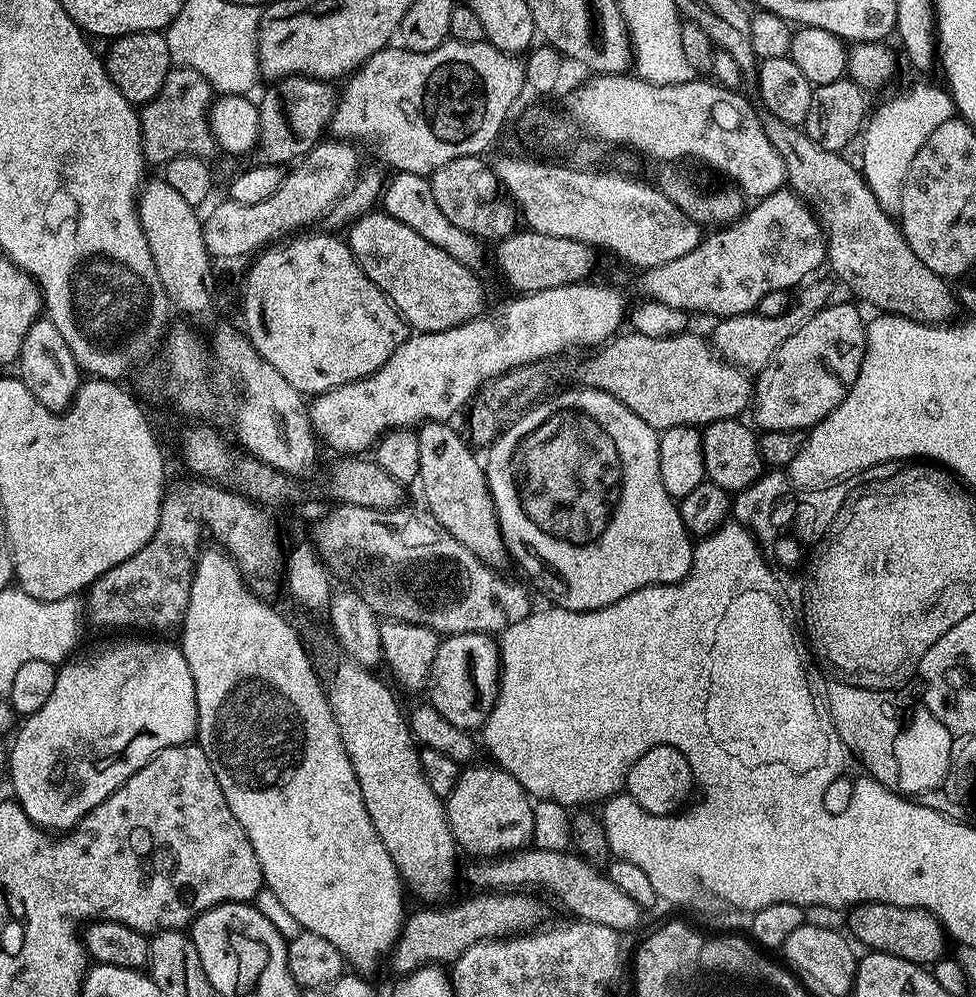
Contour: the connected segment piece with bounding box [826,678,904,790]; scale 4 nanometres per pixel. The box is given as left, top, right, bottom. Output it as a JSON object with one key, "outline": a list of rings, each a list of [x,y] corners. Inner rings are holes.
{"outline":[[[829,679],[828,684],[828,704],[826,700],[826,711],[829,720],[832,721],[832,729],[840,736],[845,749],[854,751],[860,755],[860,760],[868,764],[873,760],[874,763],[880,764],[885,760],[888,767],[888,777],[886,783],[889,788],[898,789],[898,762],[894,759],[894,742],[898,742],[902,737],[900,730],[900,719],[903,718],[904,712],[900,709],[900,692],[896,690],[881,690],[879,688],[860,688],[858,685],[845,684],[841,680]]]}

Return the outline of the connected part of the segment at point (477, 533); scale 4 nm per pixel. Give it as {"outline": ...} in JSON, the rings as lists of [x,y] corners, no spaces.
{"outline":[[[425,421],[417,429],[419,487],[426,504],[425,509],[452,538],[466,546],[480,561],[493,569],[509,561],[508,550],[501,538],[500,524],[493,510],[488,477],[483,463],[472,454],[473,449],[445,421]]]}

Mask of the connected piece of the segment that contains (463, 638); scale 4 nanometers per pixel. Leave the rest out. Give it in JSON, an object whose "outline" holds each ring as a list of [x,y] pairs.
{"outline":[[[467,632],[466,634],[454,634],[441,639],[438,646],[438,654],[434,654],[434,666],[430,666],[428,683],[426,685],[427,699],[434,710],[438,710],[447,722],[454,726],[467,730],[483,729],[488,720],[490,710],[496,701],[496,695],[500,689],[500,645],[489,633]]]}

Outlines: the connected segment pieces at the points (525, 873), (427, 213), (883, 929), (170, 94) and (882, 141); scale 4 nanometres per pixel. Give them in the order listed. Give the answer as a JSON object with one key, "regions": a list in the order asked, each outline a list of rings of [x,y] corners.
{"regions":[[[[533,847],[473,864],[476,865],[469,870],[468,880],[476,890],[536,890],[532,888],[540,887],[572,915],[569,917],[610,926],[610,930],[621,934],[634,931],[640,924],[642,910],[638,902],[622,894],[597,865],[589,864],[583,856],[571,851],[547,852]]],[[[396,172],[393,180],[389,179],[382,189],[382,208],[388,213],[390,218],[397,219],[403,225],[414,230],[415,234],[420,234],[422,238],[430,242],[433,246],[438,246],[456,258],[458,262],[464,263],[473,270],[479,269],[480,259],[484,256],[485,245],[479,239],[460,230],[454,226],[442,214],[441,208],[434,202],[434,195],[431,189],[429,177],[410,174],[409,172]]],[[[858,904],[847,913],[847,916],[849,928],[847,931],[854,940],[856,935],[855,943],[865,944],[863,946],[865,949],[885,952],[921,966],[931,966],[945,955],[944,927],[925,908],[903,908],[893,904]]],[[[173,67],[172,71],[166,74],[166,82],[162,82],[162,90],[158,90],[158,94],[150,103],[139,109],[140,133],[142,134],[140,145],[144,151],[145,161],[149,165],[163,166],[170,158],[178,158],[182,154],[211,157],[211,152],[217,151],[216,139],[208,121],[208,112],[212,108],[213,99],[214,90],[208,85],[206,78],[202,78],[202,74],[198,74],[198,70]]],[[[926,82],[914,85],[904,94],[882,105],[872,116],[862,132],[862,162],[860,169],[864,180],[870,186],[875,200],[884,212],[899,213],[901,206],[902,182],[918,150],[930,134],[944,122],[955,117],[955,104],[947,89]]]]}

